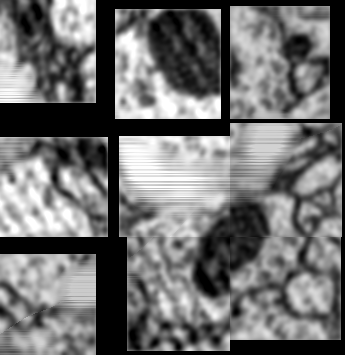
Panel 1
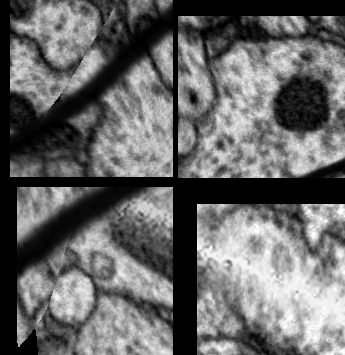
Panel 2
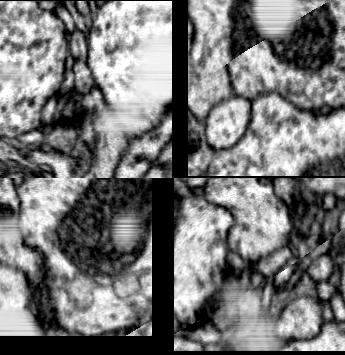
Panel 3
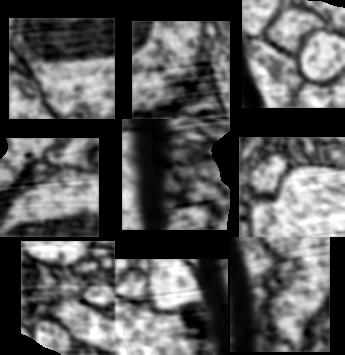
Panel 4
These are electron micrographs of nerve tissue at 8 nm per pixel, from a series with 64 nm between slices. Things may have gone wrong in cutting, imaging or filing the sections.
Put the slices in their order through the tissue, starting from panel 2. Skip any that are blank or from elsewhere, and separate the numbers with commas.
2, 1, 4, 3

